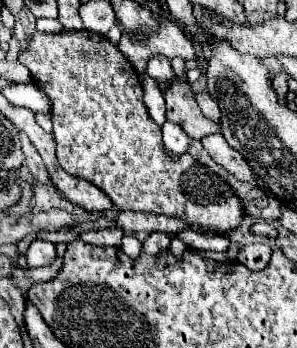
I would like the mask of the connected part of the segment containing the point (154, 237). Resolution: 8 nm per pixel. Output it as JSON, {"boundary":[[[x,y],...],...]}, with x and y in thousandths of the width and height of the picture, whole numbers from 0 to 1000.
{"boundary":[[[508,670],[495,681],[495,693],[481,698],[481,721],[488,727],[542,727],[556,716],[569,716],[576,681],[562,670]]]}

